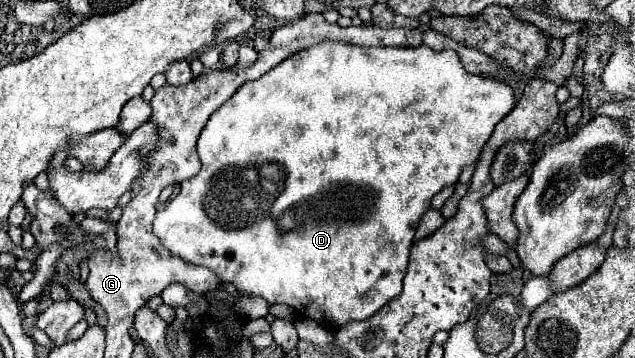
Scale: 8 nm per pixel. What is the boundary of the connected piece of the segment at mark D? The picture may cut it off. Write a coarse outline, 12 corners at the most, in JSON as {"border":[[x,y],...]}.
{"border":[[304,48],[156,214],[334,328],[400,294],[514,104],[452,50]]}

